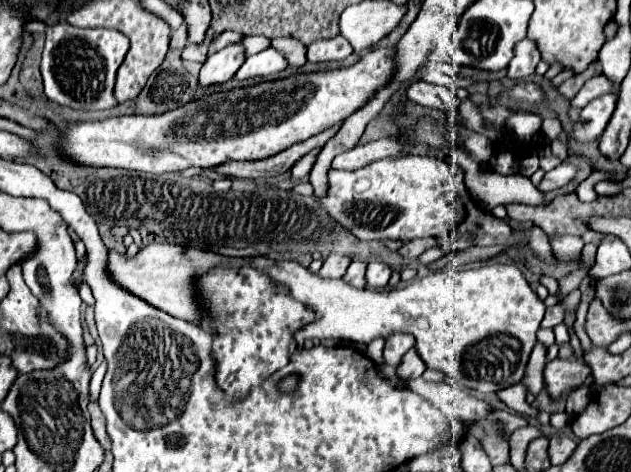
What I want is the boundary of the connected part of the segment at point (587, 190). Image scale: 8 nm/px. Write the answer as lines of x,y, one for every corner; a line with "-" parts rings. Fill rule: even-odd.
595,171
592,172
579,187
577,187
577,195
581,201
595,201
597,199
597,191
595,191
595,184
599,181
609,179
613,181
615,179
615,173
611,171

